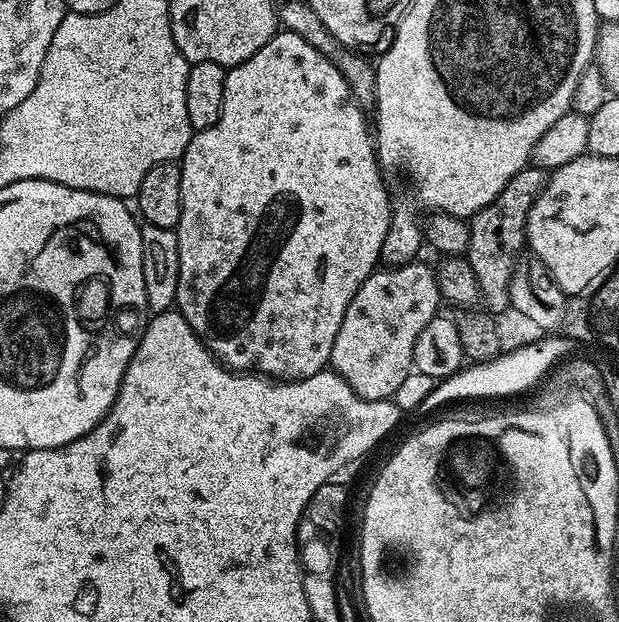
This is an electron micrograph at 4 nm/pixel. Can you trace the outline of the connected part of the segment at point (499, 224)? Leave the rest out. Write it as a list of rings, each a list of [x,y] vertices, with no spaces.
[[[535,165],[523,167],[510,181],[506,181],[506,189],[490,201],[480,212],[472,216],[468,223],[470,241],[466,258],[470,269],[474,269],[474,277],[478,279],[480,303],[483,310],[493,317],[500,315],[510,307],[510,281],[512,270],[526,247],[528,214],[534,205],[536,196],[544,187],[546,175]]]

